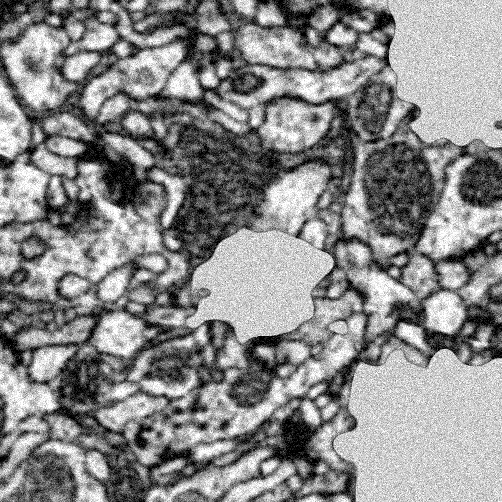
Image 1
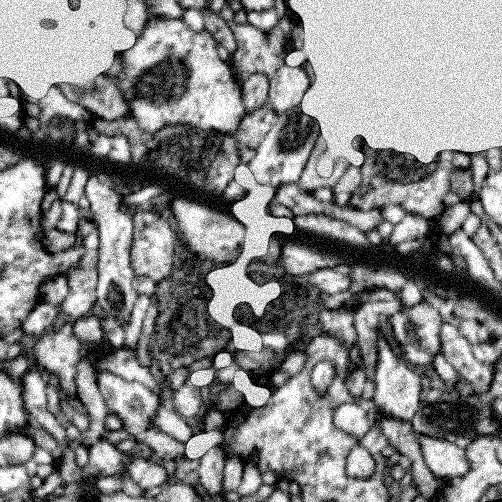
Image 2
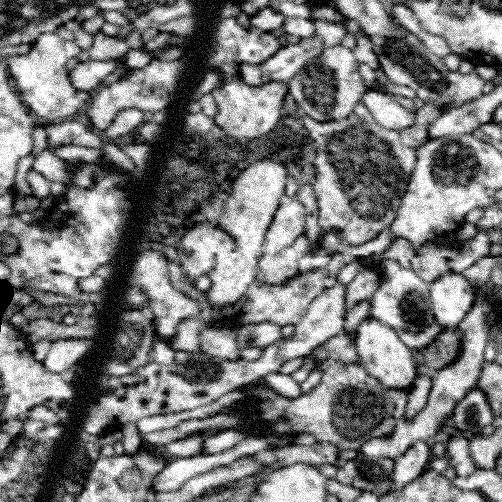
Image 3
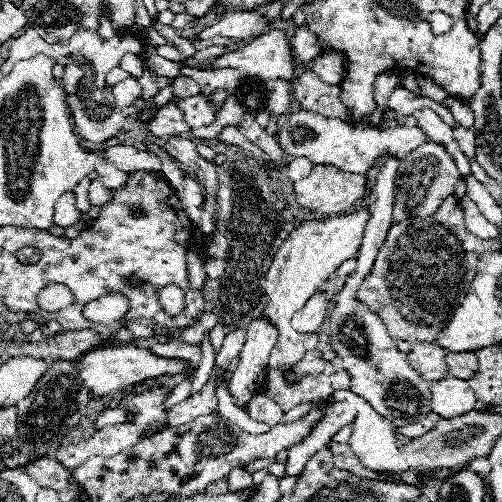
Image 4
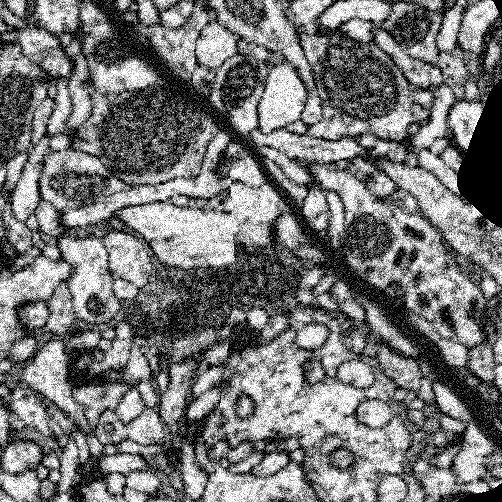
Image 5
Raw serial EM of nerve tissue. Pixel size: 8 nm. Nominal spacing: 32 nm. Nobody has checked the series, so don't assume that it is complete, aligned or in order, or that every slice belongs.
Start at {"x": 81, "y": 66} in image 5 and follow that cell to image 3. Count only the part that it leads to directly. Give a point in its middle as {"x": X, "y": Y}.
{"x": 390, "y": 115}

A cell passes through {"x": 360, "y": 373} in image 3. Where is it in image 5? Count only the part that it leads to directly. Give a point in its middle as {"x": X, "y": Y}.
{"x": 355, "y": 79}

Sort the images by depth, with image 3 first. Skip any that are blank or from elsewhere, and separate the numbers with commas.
3, 1, 2, 4, 5

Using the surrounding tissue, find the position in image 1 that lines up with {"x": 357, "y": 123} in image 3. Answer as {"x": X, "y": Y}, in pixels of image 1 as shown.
{"x": 399, "y": 140}

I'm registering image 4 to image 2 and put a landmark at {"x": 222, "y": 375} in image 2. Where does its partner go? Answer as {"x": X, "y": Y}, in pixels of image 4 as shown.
{"x": 194, "y": 189}

